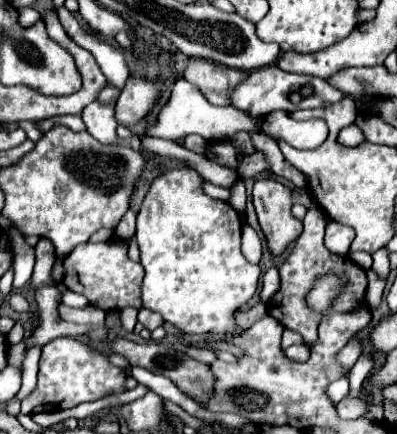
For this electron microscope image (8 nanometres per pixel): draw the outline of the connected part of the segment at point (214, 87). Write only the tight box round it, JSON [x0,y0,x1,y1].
[184,59,248,105]

